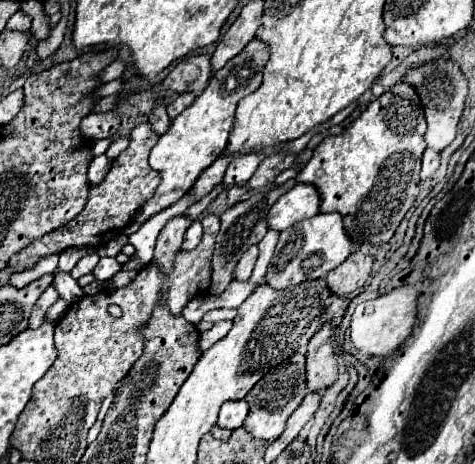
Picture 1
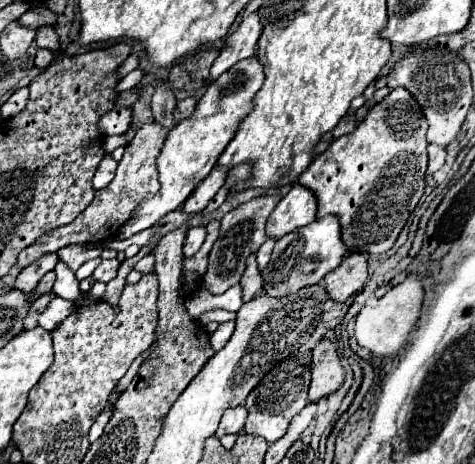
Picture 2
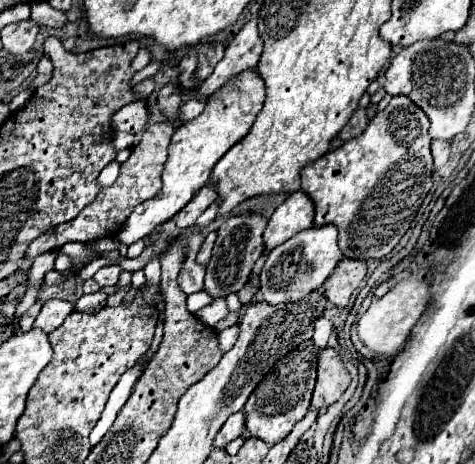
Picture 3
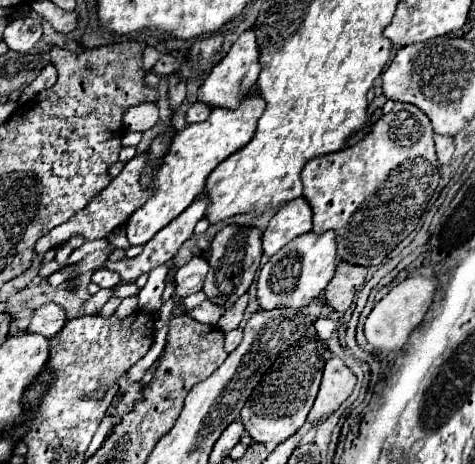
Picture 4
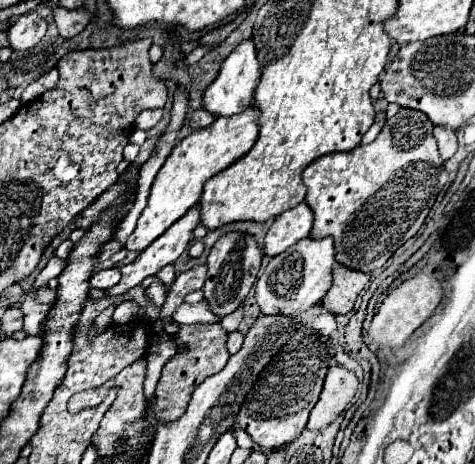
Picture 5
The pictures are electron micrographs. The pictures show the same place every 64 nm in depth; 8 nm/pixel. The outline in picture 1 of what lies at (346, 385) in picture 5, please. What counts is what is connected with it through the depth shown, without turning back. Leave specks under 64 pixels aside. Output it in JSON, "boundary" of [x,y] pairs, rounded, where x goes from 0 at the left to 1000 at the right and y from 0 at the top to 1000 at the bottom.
{"boundary":[[[699,698],[674,707],[653,741],[644,763],[644,832],[648,845],[674,845],[695,836],[712,819],[712,784],[699,754]]]}

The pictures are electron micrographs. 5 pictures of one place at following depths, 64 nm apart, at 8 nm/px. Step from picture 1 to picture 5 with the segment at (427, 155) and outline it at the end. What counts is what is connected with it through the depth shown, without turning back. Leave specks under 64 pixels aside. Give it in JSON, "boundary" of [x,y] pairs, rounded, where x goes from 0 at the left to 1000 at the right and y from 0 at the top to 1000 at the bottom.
{"boundary":[[[914,272],[914,293],[922,302],[922,323],[931,345],[943,345],[960,332],[964,323],[964,297],[960,297],[960,280],[943,276],[943,272]]]}

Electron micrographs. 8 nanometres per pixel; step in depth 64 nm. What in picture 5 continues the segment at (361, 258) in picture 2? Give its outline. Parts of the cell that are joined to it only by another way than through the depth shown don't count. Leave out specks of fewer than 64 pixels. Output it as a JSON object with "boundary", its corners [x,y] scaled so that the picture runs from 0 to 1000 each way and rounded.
{"boundary":[[[716,569],[703,573],[703,608],[699,621],[678,642],[678,659],[699,677],[733,677],[741,672],[754,634],[775,616],[779,591],[741,586]]]}

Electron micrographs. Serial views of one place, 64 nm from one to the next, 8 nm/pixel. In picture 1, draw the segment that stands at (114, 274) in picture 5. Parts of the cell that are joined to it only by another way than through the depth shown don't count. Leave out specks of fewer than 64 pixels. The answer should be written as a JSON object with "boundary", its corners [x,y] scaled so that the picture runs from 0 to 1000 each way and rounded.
{"boundary":[[[211,556],[211,565],[206,565],[206,573],[198,578],[198,595],[202,595],[202,603],[211,603],[211,608],[223,608],[223,603],[232,603],[244,586],[253,586],[253,569],[244,565],[244,556]]]}

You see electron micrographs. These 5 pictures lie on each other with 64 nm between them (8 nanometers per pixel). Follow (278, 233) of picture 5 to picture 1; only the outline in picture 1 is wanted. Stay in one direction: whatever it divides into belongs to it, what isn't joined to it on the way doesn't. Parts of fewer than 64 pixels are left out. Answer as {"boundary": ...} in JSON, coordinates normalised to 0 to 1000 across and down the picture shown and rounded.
{"boundary":[[[623,397],[615,409],[589,422],[585,435],[568,448],[560,466],[564,491],[594,500],[619,487],[623,478],[665,466],[669,444],[674,444],[674,418],[665,414],[665,405],[657,397]]]}

